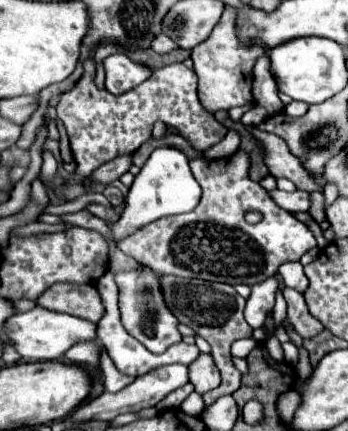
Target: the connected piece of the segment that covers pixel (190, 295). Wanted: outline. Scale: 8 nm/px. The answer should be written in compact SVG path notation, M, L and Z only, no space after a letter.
M160 275L160 289L164 291L164 301L168 309L172 311L172 315L182 325L188 325L196 335L204 337L212 345L212 357L214 357L216 367L222 373L222 383L216 389L202 395L206 407L212 405L222 395L232 395L240 387L242 373L232 363L230 345L236 339L244 339L252 335L252 329L244 321L244 299L234 291L232 285L210 283L202 279L184 279L184 277L174 277L174 275Z

